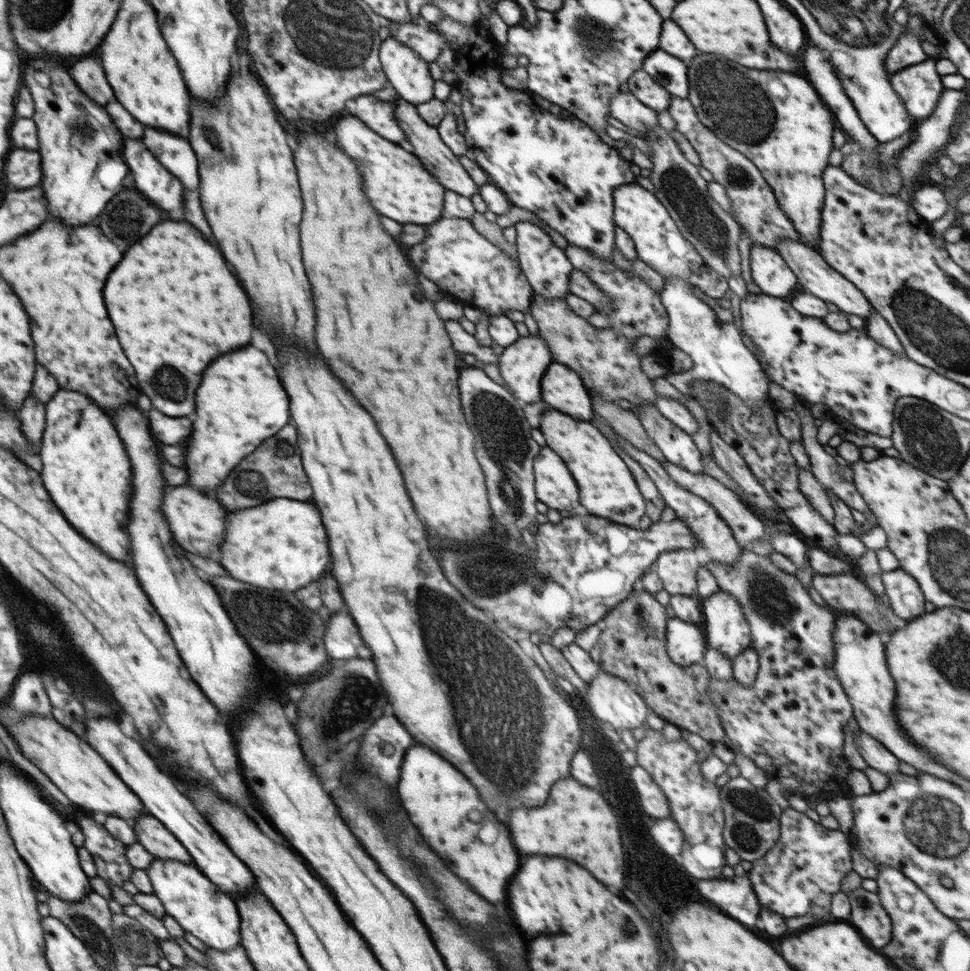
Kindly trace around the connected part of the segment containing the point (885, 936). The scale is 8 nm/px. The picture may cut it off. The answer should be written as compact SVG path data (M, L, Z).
M861 886L848 895L851 904L850 922L864 938L868 938L872 946L886 946L892 940L893 924L890 924L890 915L881 905L879 896Z

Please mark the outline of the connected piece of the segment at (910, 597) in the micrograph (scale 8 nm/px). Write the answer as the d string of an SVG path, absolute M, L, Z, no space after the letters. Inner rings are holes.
M896 569L882 573L882 583L886 589L890 606L897 617L906 622L915 620L925 614L925 597L912 575Z

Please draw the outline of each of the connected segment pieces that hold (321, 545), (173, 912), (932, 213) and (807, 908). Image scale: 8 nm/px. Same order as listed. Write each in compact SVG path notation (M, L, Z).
M286 496L254 508L228 512L226 542L220 548L223 554L217 562L235 580L295 594L318 579L331 563L328 535L320 516L312 501L292 500Z
M155 858L147 868L147 873L154 887L152 894L162 901L167 914L173 916L186 932L196 936L209 948L222 952L231 951L241 942L242 917L234 900L222 894L201 869L186 866L180 860Z
M935 184L923 185L916 190L911 197L911 205L916 209L916 213L929 224L933 224L950 210L945 189Z
M792 807L785 808L780 817L780 839L764 856L753 861L752 869L747 872L762 908L781 914L784 918L809 914L820 922L826 920L826 916L831 914L832 895L841 890L842 879L853 870L851 845L842 831L824 828L806 813Z

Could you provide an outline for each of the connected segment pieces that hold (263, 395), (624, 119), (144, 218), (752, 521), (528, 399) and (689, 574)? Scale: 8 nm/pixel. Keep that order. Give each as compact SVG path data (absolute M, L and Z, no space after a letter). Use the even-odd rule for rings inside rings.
M248 346L220 356L220 360L208 368L208 376L204 376L204 384L200 384L200 396L196 396L196 408L200 408L200 412L196 412L186 448L187 484L200 488L200 492L214 494L243 458L288 425L289 404L289 396L264 352Z
M618 93L610 101L610 117L614 117L626 127L647 132L659 126L658 113L642 104L632 93Z
M120 192L120 196L108 204L108 212L100 216L98 226L102 228L104 236L108 236L120 248L120 252L126 252L158 222L160 210L148 200L136 192Z
M662 461L660 464L664 467L664 470L669 474L669 477L674 479L682 488L689 490L696 496L701 496L704 500L707 500L709 504L713 504L719 515L727 522L727 525L731 528L734 538L744 549L751 549L755 544L758 544L761 538L764 536L765 524L756 516L756 514L748 509L747 505L743 503L739 496L732 492L729 488L726 488L719 480L712 478L706 473L692 474L687 470L681 469L678 465L668 461Z
M530 334L528 337L520 336L510 346L505 347L499 356L499 371L504 382L510 388L509 393L521 404L532 404L543 400L541 395L541 380L546 369L554 362L552 353L545 340L539 335Z
M680 548L664 552L654 564L663 589L672 595L691 596L697 590L697 571L701 568L695 550Z

